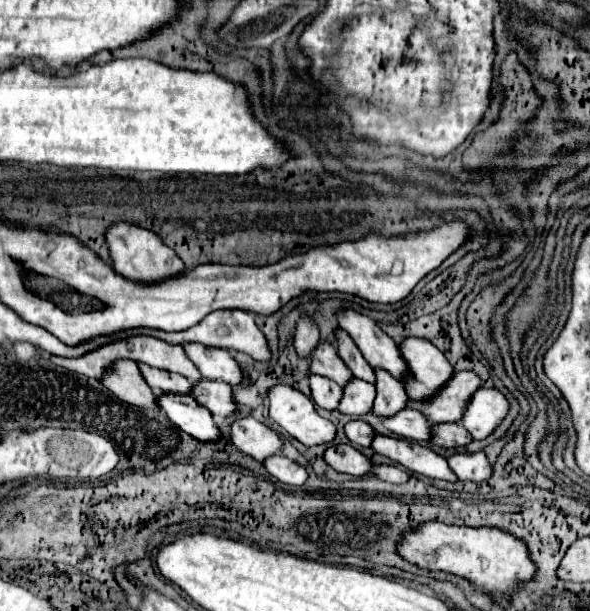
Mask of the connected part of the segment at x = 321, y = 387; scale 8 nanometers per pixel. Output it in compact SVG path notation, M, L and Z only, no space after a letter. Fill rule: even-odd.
M309 375L309 387L311 387L311 397L319 407L337 409L343 389L339 389L335 381L319 377L319 375Z

